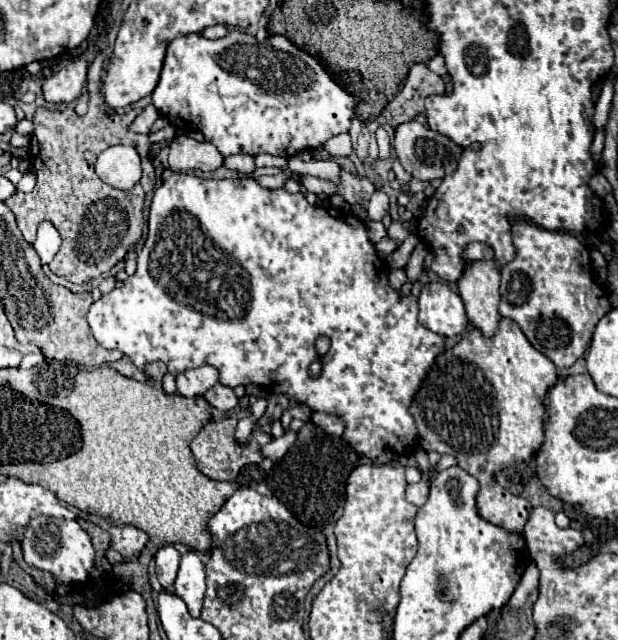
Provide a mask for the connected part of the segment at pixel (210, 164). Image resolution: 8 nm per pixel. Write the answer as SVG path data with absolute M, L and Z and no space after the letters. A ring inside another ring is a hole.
M179 134L169 146L169 166L179 172L201 170L213 172L221 168L225 158L209 142L197 142L185 134Z

